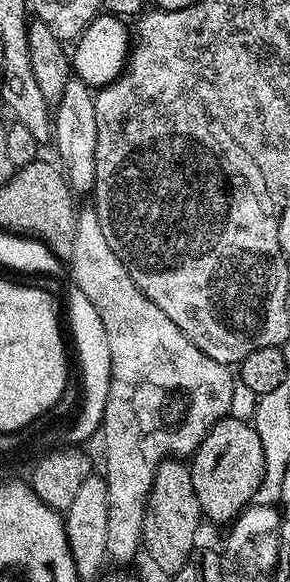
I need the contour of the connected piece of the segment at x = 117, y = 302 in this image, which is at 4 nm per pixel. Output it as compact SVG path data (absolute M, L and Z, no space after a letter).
M92 208L78 210L76 240L72 244L72 256L68 260L68 274L69 270L71 276L74 277L75 283L73 285L77 289L82 290L84 295L88 296L93 307L100 314L100 319L104 322L104 332L108 334L109 351L111 353L111 387L108 389L107 407L104 408L101 424L101 430L104 432L104 454L106 456L104 477L106 487L108 488L108 548L106 553L111 563L130 562L137 554L140 554L146 501L150 495L150 489L154 483L158 466L164 460L182 460L187 456L193 455L194 449L202 443L204 436L208 436L211 428L221 418L227 417L231 413L230 405L234 402L236 378L227 363L212 360L212 356L200 352L200 348L196 348L196 344L192 344L192 340L188 340L188 336L184 336L184 332L180 332L180 328L176 328L176 324L172 324L172 320L168 320L168 316L164 316L164 312L160 312L160 308L156 308L156 304L152 304L152 300L148 300L148 296L144 296L144 292L140 292L140 288L136 288L132 276L124 268L124 264L120 264L120 260L114 255L112 248L108 248L108 240L104 240L104 232L100 232L100 220Z

